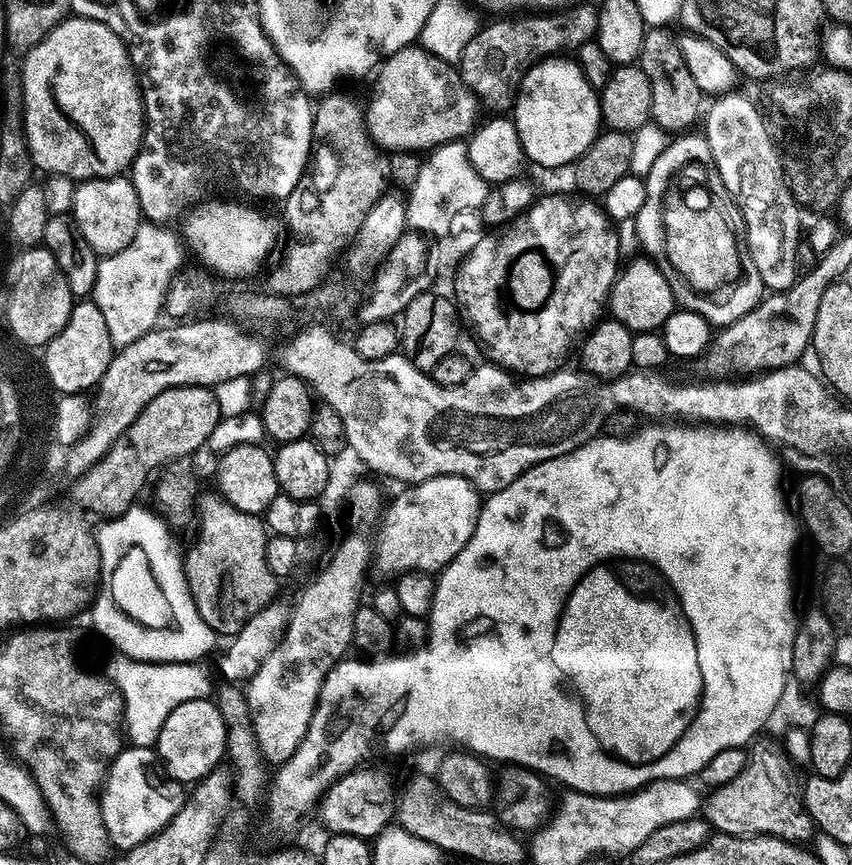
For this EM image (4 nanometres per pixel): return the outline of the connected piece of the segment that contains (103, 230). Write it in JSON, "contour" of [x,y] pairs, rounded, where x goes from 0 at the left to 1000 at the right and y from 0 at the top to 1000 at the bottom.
{"contour":[[[148,203],[97,209],[88,222],[85,251],[101,280],[119,297],[148,288],[169,254],[161,221],[157,220],[154,207]]]}

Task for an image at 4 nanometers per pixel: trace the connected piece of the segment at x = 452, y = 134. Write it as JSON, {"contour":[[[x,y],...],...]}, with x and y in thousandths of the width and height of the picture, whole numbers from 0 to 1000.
{"contour":[[[480,53],[454,65],[450,74],[445,75],[440,88],[441,98],[437,102],[437,112],[427,125],[427,142],[437,163],[452,177],[496,177],[499,173],[513,171],[515,166],[527,166],[529,162],[545,162],[560,147],[559,110],[545,98],[539,82],[529,73],[520,71],[494,53]]]}

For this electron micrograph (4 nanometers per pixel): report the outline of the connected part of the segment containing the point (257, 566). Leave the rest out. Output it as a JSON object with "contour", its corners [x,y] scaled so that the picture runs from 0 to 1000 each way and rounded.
{"contour":[[[257,571],[242,575],[235,583],[235,616],[230,620],[230,631],[223,635],[222,638],[218,638],[218,642],[215,644],[216,662],[221,669],[223,687],[232,701],[232,710],[237,710],[237,719],[242,719],[242,724],[246,724],[259,736],[276,736],[277,732],[284,728],[284,724],[289,724],[289,719],[293,714],[298,714],[298,710],[303,710],[303,705],[308,705],[313,698],[325,692],[326,684],[324,684],[324,675],[326,675],[326,667],[319,662],[317,654],[312,650],[312,627],[315,625],[316,618],[317,616],[305,597],[279,590],[270,579],[264,578],[263,575]]]}

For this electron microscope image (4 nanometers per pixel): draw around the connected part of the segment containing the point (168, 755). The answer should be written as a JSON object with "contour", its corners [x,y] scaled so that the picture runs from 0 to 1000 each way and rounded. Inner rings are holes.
{"contour":[[[244,807],[214,812],[190,837],[181,866],[198,897],[215,909],[229,908],[231,902],[259,887],[265,874],[265,839],[261,825],[256,825],[256,816]]]}

